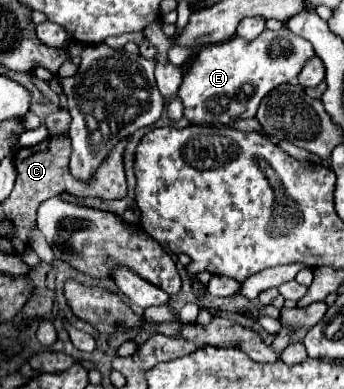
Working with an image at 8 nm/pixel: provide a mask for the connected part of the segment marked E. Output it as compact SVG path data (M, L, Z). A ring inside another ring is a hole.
M282 28L278 32L264 30L258 38L246 42L244 38L230 38L222 44L212 44L200 48L196 54L190 70L184 74L184 80L178 88L178 98L184 104L184 118L190 124L232 124L234 120L246 120L254 118L256 110L260 106L260 100L276 86L290 82L298 76L302 66L308 58L314 56L314 50L308 40L302 40L300 36L292 34L288 28Z

